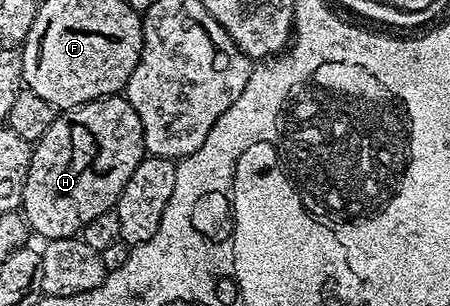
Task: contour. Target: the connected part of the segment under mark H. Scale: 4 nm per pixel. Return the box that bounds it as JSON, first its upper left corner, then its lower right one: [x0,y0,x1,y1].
[22,95,145,242]

